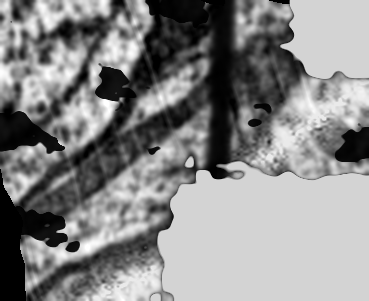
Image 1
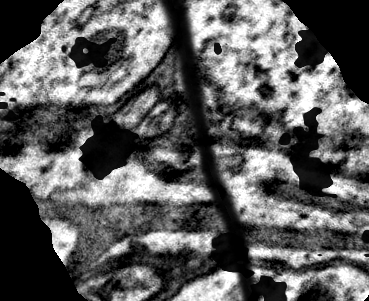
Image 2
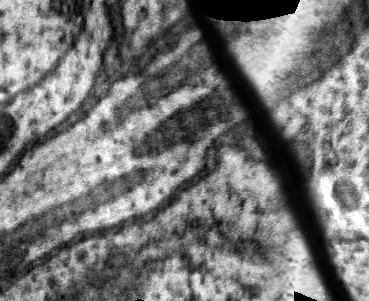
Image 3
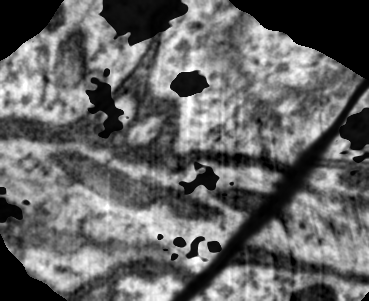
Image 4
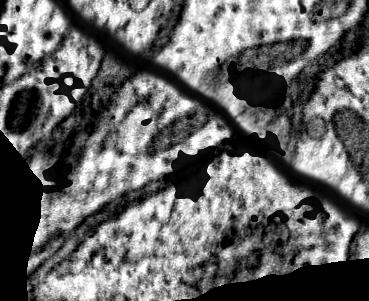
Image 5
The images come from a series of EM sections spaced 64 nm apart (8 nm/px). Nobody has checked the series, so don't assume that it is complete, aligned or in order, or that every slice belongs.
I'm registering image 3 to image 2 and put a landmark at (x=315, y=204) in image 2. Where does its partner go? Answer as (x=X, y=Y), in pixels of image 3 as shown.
(x=56, y=210)

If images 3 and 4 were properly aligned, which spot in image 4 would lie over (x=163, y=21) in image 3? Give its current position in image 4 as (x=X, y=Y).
(x=123, y=297)

